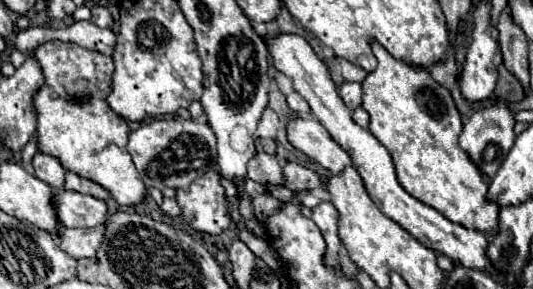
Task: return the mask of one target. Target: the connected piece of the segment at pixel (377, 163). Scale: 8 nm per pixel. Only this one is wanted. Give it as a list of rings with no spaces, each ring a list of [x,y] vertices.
[[[277,35],[275,39],[269,41],[269,53],[273,57],[275,69],[279,69],[281,73],[285,73],[287,77],[293,79],[295,91],[309,103],[309,107],[311,107],[313,115],[319,119],[319,123],[329,131],[333,141],[337,141],[343,147],[343,151],[347,151],[351,155],[353,167],[359,171],[369,197],[387,217],[391,217],[395,223],[399,223],[403,229],[407,229],[425,247],[439,251],[439,253],[451,257],[453,261],[459,261],[465,267],[491,271],[491,263],[485,257],[485,249],[489,243],[487,237],[475,229],[465,229],[463,225],[457,225],[457,223],[445,219],[439,211],[417,201],[399,185],[389,151],[367,129],[361,129],[351,119],[351,111],[339,97],[337,85],[333,83],[325,63],[315,55],[311,45],[301,35]]]

